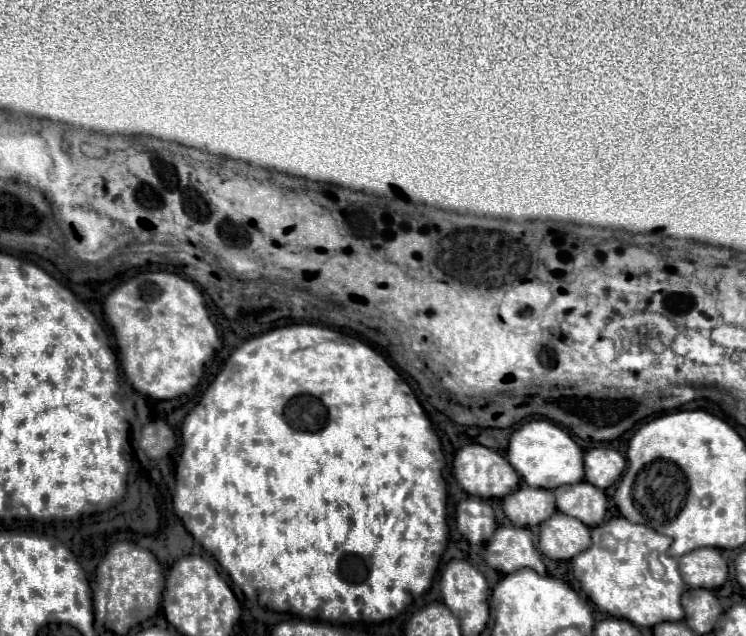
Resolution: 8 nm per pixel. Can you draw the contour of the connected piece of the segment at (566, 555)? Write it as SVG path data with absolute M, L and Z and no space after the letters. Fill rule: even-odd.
M560 511L540 525L538 551L550 559L572 559L586 551L590 543L590 527Z

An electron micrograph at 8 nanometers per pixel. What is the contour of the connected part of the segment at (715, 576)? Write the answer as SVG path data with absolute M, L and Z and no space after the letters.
M714 547L694 549L678 559L682 579L688 587L718 589L728 577L728 565Z

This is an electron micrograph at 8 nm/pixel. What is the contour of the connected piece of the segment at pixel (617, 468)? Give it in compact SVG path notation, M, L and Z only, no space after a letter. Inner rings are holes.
M594 447L586 453L584 467L588 483L594 483L598 489L608 489L622 477L626 469L626 457L622 457L616 449Z

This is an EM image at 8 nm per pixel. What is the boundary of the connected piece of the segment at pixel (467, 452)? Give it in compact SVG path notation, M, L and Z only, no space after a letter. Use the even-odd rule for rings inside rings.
M470 443L455 454L454 477L466 493L474 497L482 497L482 499L502 499L520 487L520 477L510 467L510 463L500 453L488 447L482 447L478 443Z

